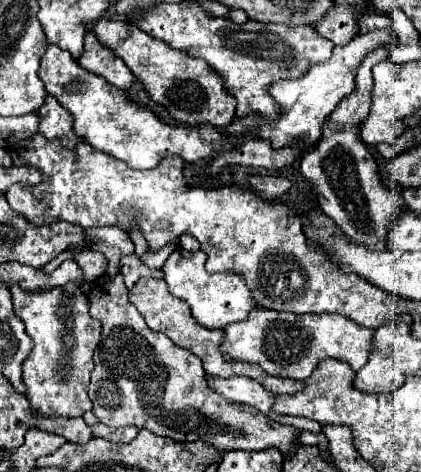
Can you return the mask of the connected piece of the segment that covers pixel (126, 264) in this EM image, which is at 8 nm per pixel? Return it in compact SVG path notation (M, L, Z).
M123 256L121 258L121 274L125 278L127 288L133 288L133 284L141 278L141 276L151 276L151 278L163 278L161 270L151 270L147 268L143 262L139 262L139 258L135 256Z

